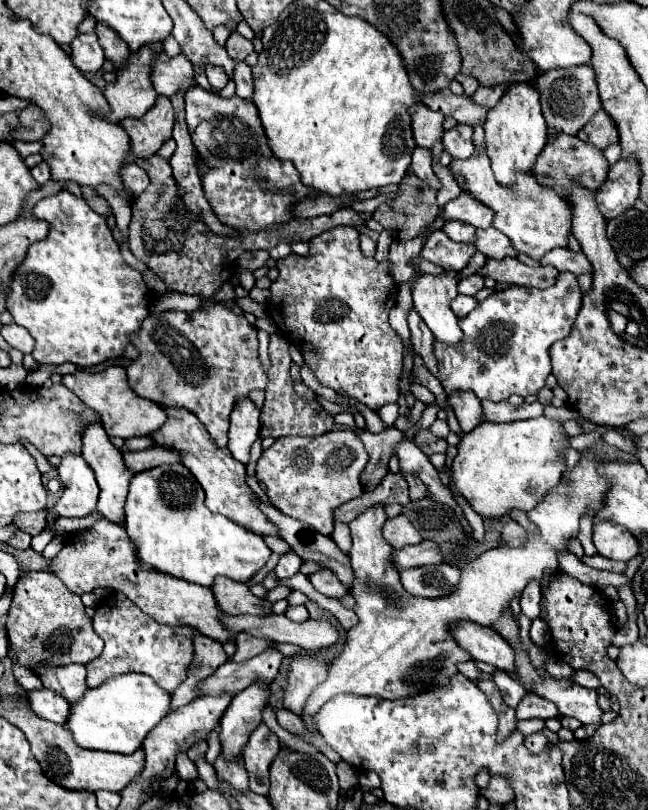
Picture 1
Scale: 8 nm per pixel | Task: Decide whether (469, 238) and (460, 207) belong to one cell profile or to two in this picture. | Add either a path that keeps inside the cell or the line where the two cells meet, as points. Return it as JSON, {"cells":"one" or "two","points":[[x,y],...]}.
{"cells":"two","points":[[446,221],[458,220],[459,222],[464,222],[465,224],[471,224],[471,226],[475,227],[476,229]]}

